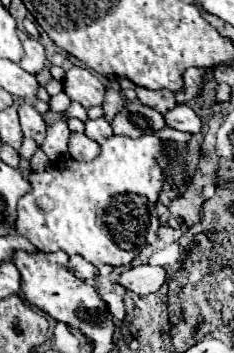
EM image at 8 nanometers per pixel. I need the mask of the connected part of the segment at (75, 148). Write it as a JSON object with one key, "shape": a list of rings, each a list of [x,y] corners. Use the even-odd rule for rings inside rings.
{"shape":[[[72,132],[70,134],[70,144],[68,144],[68,152],[74,160],[84,160],[90,162],[100,154],[100,146],[94,144],[94,140],[90,140],[86,134],[78,134]]]}

